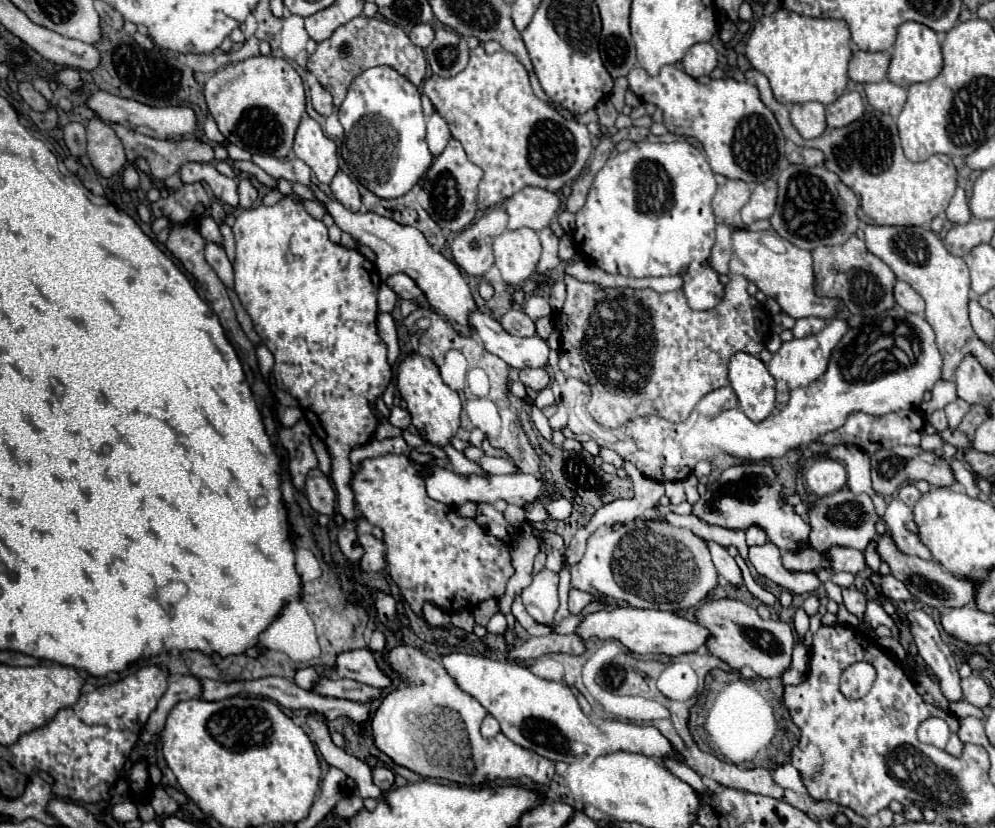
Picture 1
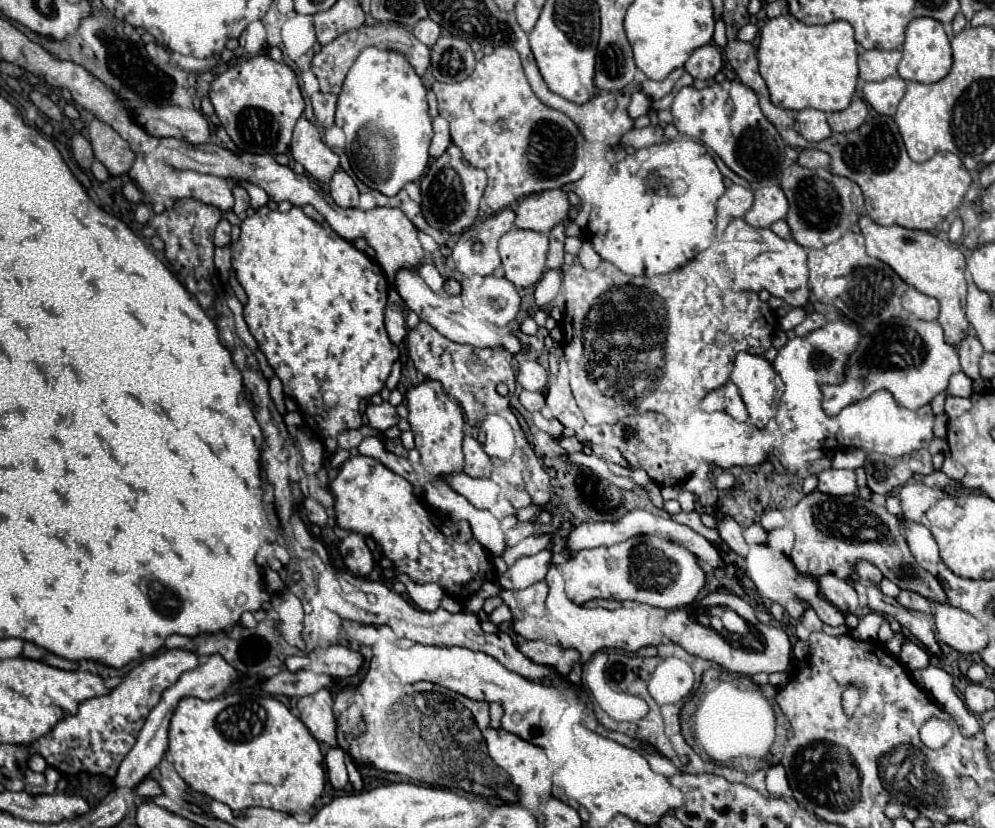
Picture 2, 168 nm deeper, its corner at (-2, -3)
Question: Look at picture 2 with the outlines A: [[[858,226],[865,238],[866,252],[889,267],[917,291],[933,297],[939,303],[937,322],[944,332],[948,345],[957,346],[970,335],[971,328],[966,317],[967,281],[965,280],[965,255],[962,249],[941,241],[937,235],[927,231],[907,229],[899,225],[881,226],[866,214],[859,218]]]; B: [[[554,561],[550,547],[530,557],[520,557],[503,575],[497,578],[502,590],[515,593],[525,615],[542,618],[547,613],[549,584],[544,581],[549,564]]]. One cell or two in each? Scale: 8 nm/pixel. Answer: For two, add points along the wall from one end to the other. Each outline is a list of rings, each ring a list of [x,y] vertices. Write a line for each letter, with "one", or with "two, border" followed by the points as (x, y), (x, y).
A: one
B: two, border (543, 580), (538, 580), (515, 593)

